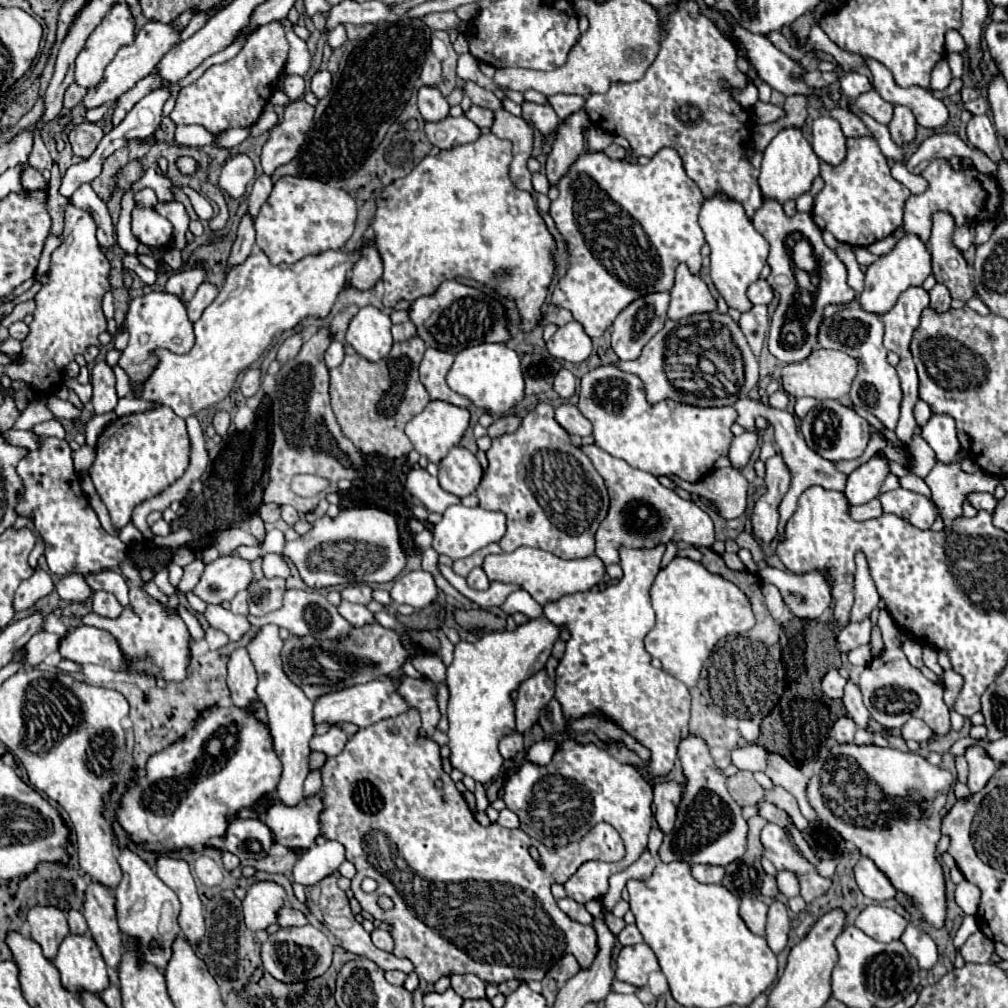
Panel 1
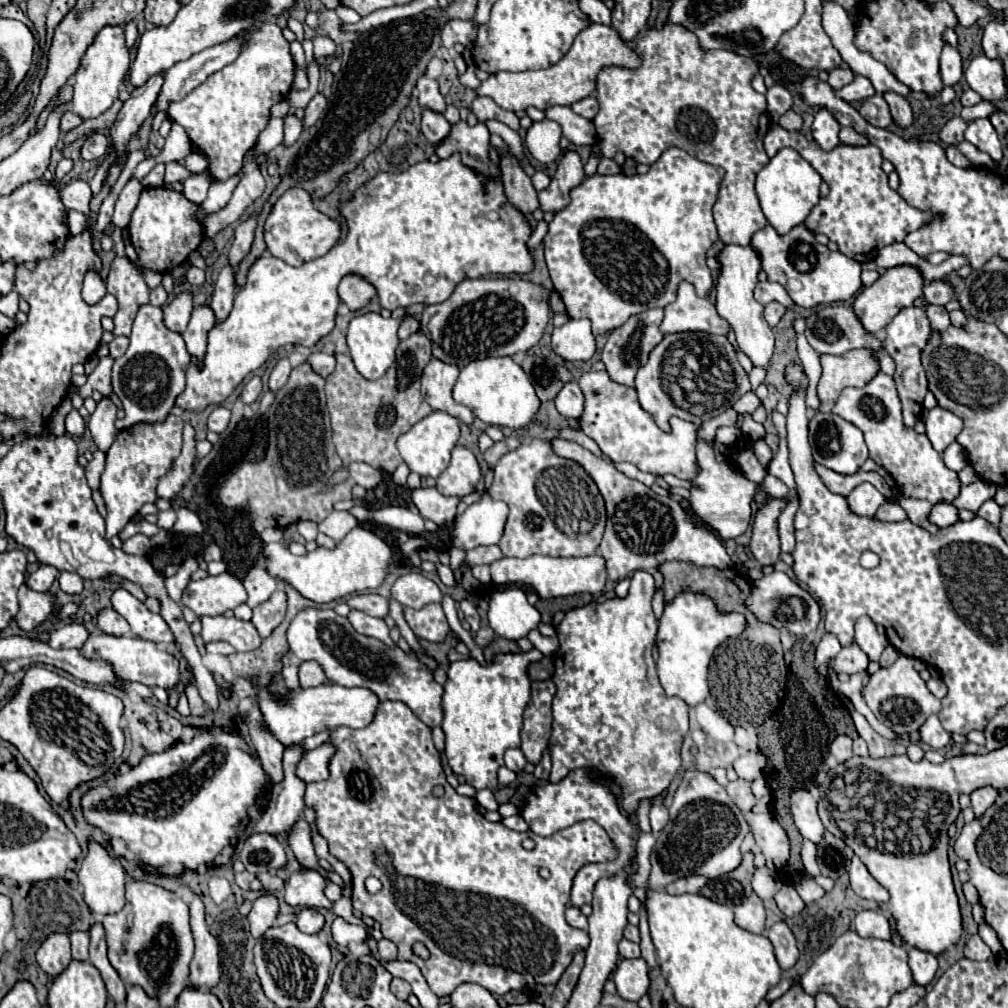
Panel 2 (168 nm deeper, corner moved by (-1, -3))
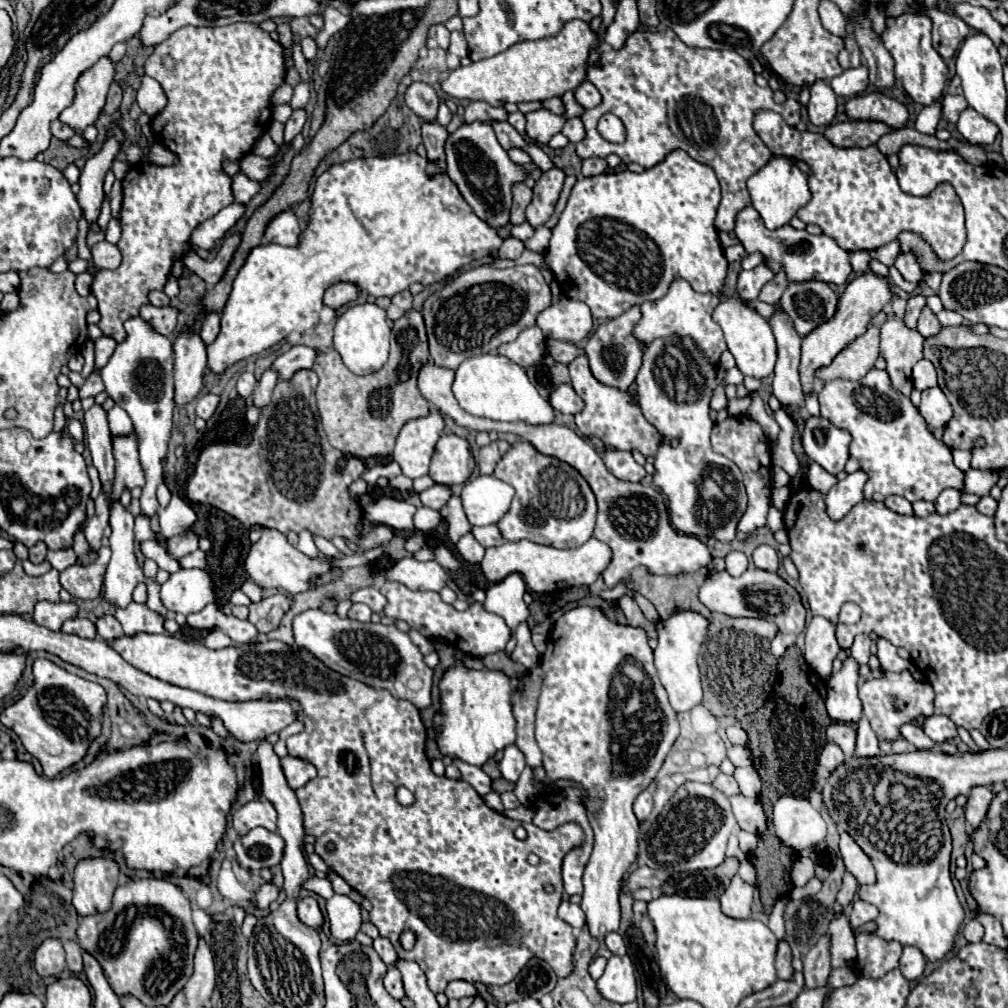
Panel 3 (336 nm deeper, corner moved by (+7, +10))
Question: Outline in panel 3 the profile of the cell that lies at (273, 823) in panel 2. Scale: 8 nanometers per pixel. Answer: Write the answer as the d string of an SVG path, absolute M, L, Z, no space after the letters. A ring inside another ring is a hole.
M250 801L234 813L234 829L238 831L238 835L244 835L254 827L276 831L276 815L278 813L270 801Z

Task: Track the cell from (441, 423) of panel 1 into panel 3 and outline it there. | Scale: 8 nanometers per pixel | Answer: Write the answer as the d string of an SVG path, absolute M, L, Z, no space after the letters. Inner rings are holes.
M430 413L428 417L414 419L402 427L392 455L402 469L402 475L416 479L428 473L430 457L442 429L444 419L440 413Z

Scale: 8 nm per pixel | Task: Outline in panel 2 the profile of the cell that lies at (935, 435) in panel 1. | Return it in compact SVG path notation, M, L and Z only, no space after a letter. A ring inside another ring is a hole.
M940 406L932 408L926 414L924 424L926 424L928 440L932 442L934 450L940 454L956 440L956 436L962 430L962 420L956 414L952 414L950 410L944 410Z

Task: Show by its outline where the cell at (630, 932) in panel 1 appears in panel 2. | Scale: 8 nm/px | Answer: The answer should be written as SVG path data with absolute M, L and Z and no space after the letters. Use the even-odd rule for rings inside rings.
M626 938L620 940L620 954L624 958L638 958L640 956L640 946L636 942L630 942Z

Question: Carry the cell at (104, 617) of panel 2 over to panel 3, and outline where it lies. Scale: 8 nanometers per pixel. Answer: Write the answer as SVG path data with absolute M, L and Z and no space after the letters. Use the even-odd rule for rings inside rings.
M104 615L96 621L96 629L98 629L98 635L104 639L104 641L114 641L118 637L122 637L122 625L116 621L116 617L112 615Z

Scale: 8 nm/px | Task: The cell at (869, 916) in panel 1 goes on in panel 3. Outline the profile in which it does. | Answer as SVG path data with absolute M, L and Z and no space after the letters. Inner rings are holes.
M862 899L852 903L852 927L854 929L858 929L860 925L864 925L868 921L874 921L876 915L878 915L878 909L874 905L870 905L870 903L862 901Z

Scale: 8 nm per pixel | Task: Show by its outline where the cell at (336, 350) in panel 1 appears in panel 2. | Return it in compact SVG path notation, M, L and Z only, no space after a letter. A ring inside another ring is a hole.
M312 352L312 354L308 356L308 362L310 362L310 366L312 366L322 378L326 378L328 374L332 374L332 370L334 370L334 366L336 366L334 354L324 354L324 352Z

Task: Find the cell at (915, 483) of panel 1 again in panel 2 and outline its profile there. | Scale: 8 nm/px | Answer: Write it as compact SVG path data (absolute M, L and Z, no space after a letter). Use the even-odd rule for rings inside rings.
M976 480L974 484L962 486L960 494L952 500L952 504L956 508L966 508L970 512L978 512L978 508L982 506L982 502L986 502L988 498L992 498L994 492L996 492L996 486L992 482Z

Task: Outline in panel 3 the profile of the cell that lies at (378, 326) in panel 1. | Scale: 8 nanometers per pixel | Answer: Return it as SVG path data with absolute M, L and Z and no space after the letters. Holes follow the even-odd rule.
M372 303L352 305L350 309L346 309L334 325L334 345L332 347L340 353L344 365L354 375L374 373L388 361L388 351L390 351L390 325L386 319L386 311Z

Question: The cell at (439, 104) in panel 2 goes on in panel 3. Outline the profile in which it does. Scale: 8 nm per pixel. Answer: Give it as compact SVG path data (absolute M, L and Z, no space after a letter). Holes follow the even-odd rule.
M412 83L406 91L406 105L426 123L436 121L440 99L436 91L426 83Z

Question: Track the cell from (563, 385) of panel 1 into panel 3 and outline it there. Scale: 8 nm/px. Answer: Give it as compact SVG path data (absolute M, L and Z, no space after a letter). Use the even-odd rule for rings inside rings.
M560 385L550 395L550 405L564 415L576 415L580 409L584 409L584 401L576 395L576 391L570 385Z

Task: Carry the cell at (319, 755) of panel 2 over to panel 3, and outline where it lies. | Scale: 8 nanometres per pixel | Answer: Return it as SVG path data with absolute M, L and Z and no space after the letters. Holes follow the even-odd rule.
M284 757L282 761L282 771L284 771L284 777L290 785L290 789L300 789L304 787L310 779L316 777L316 767L310 765L308 761L302 761L302 759L292 759L292 757Z

